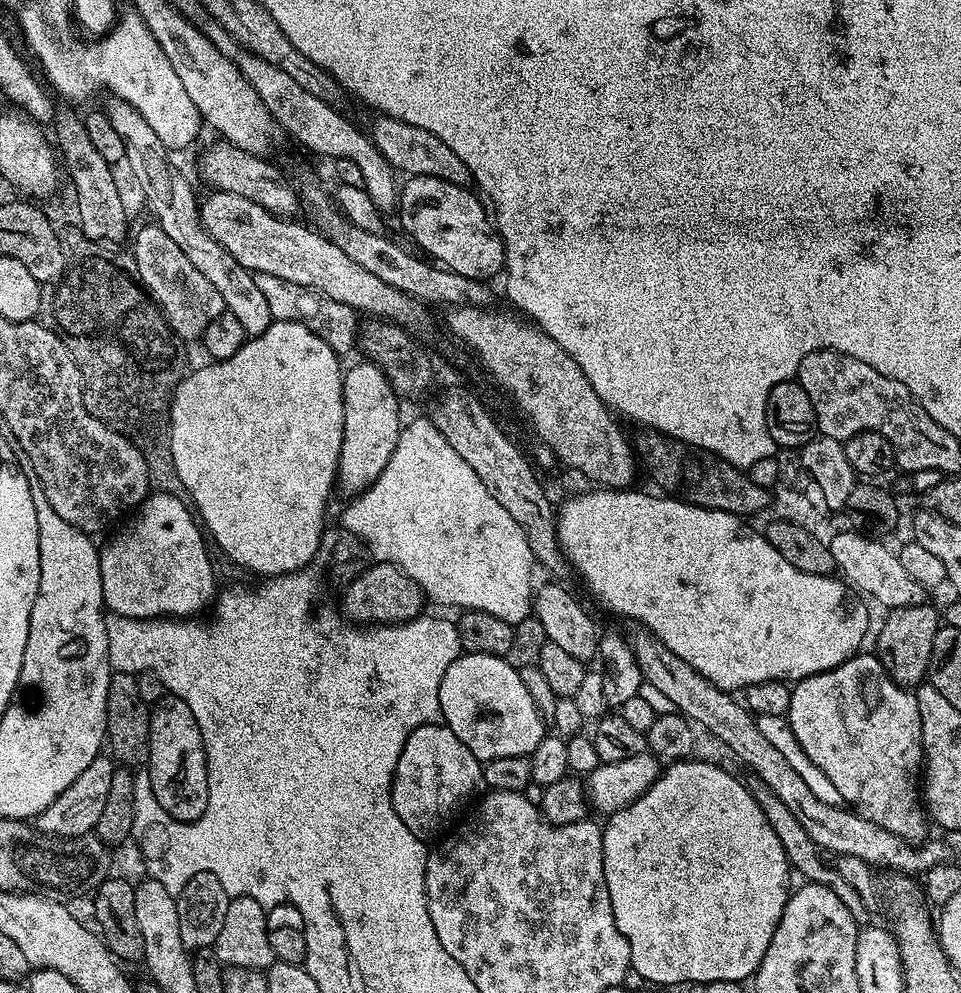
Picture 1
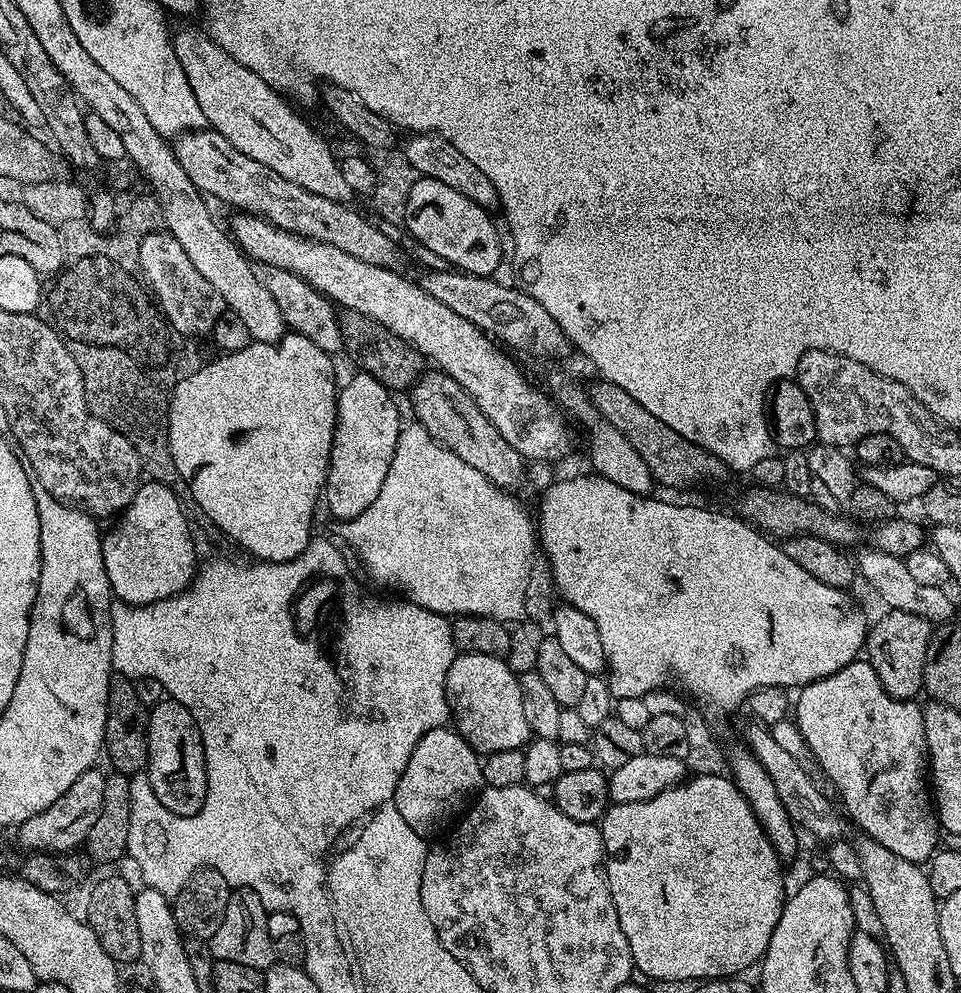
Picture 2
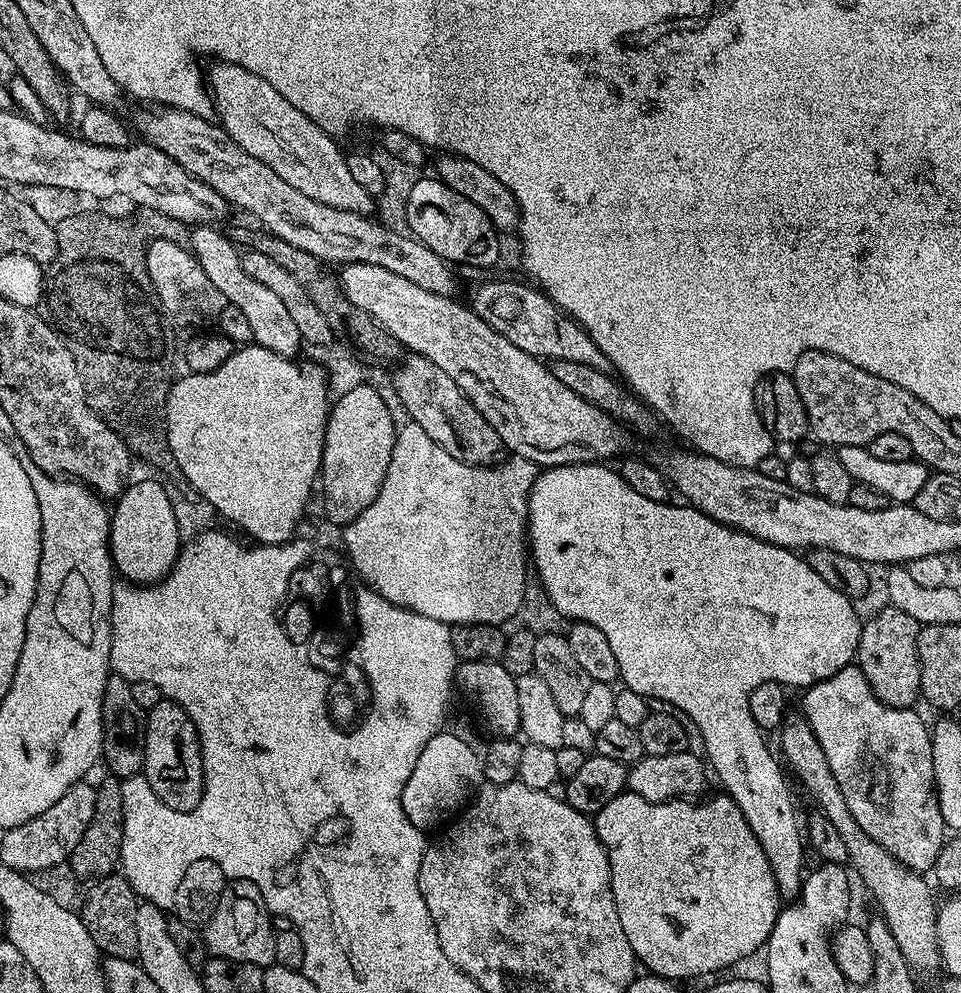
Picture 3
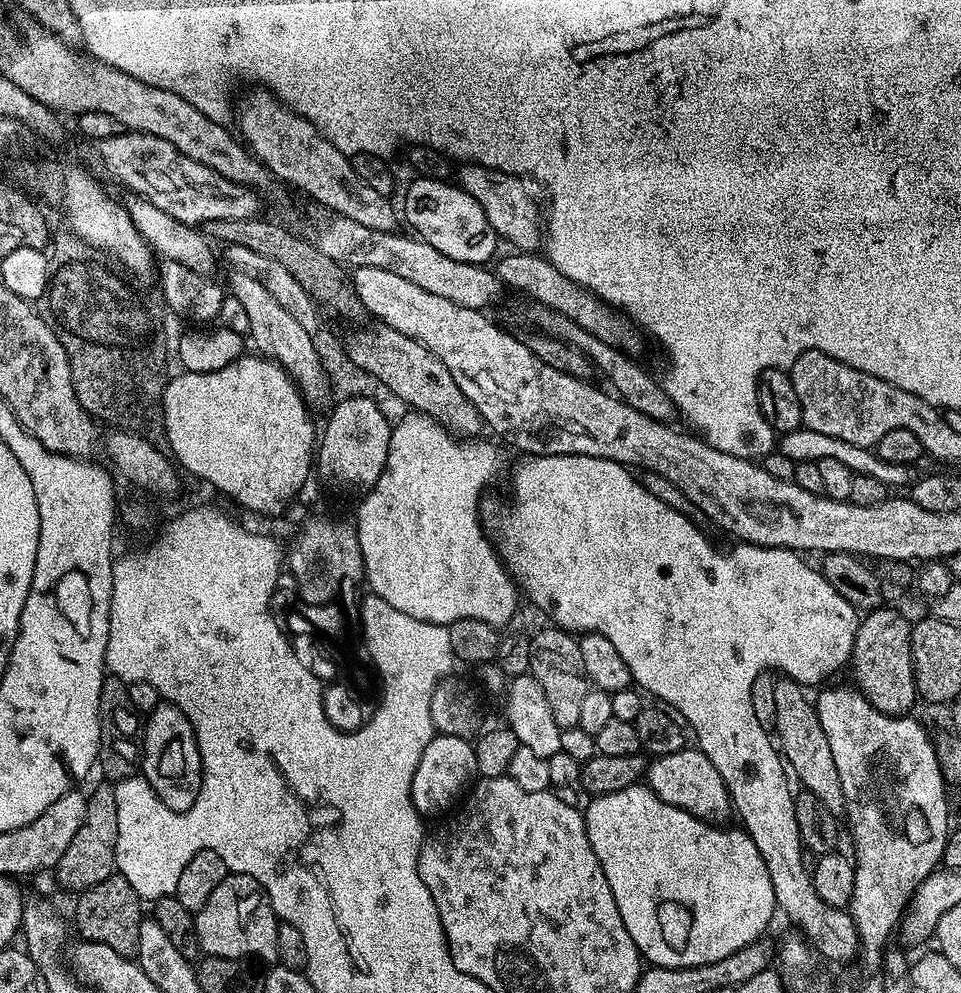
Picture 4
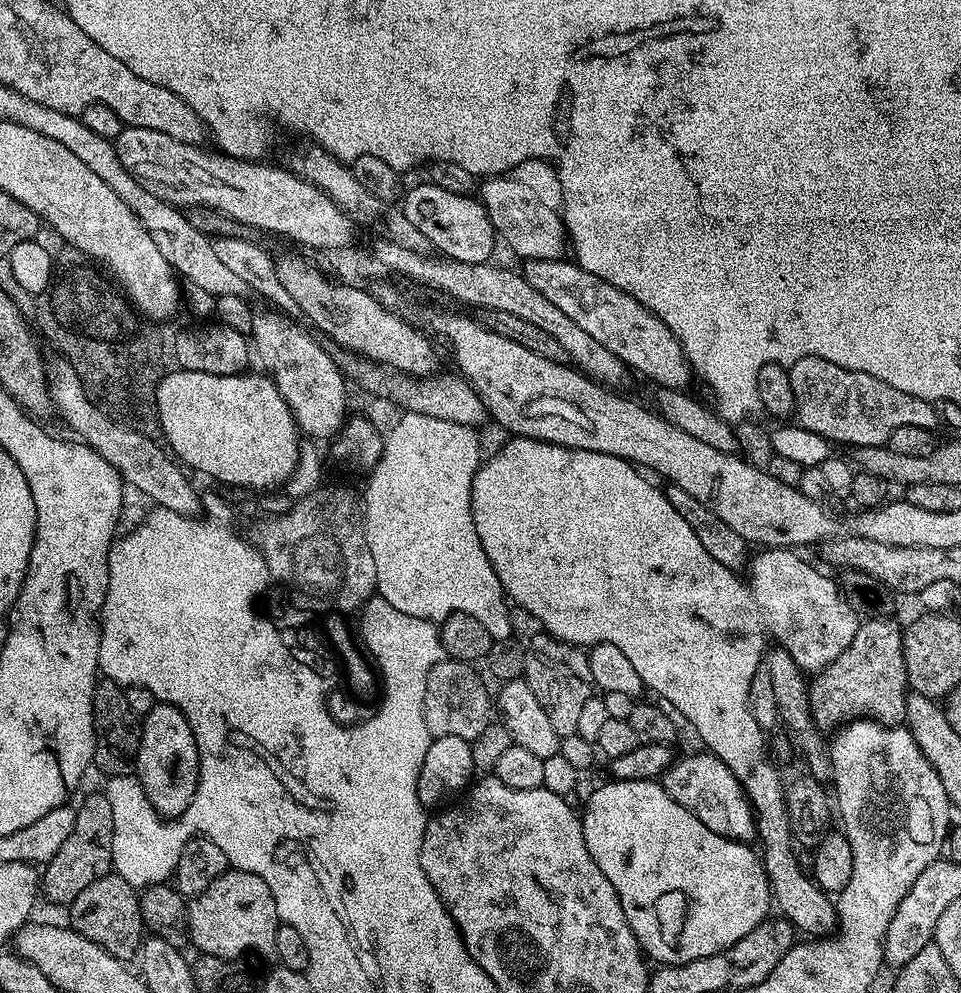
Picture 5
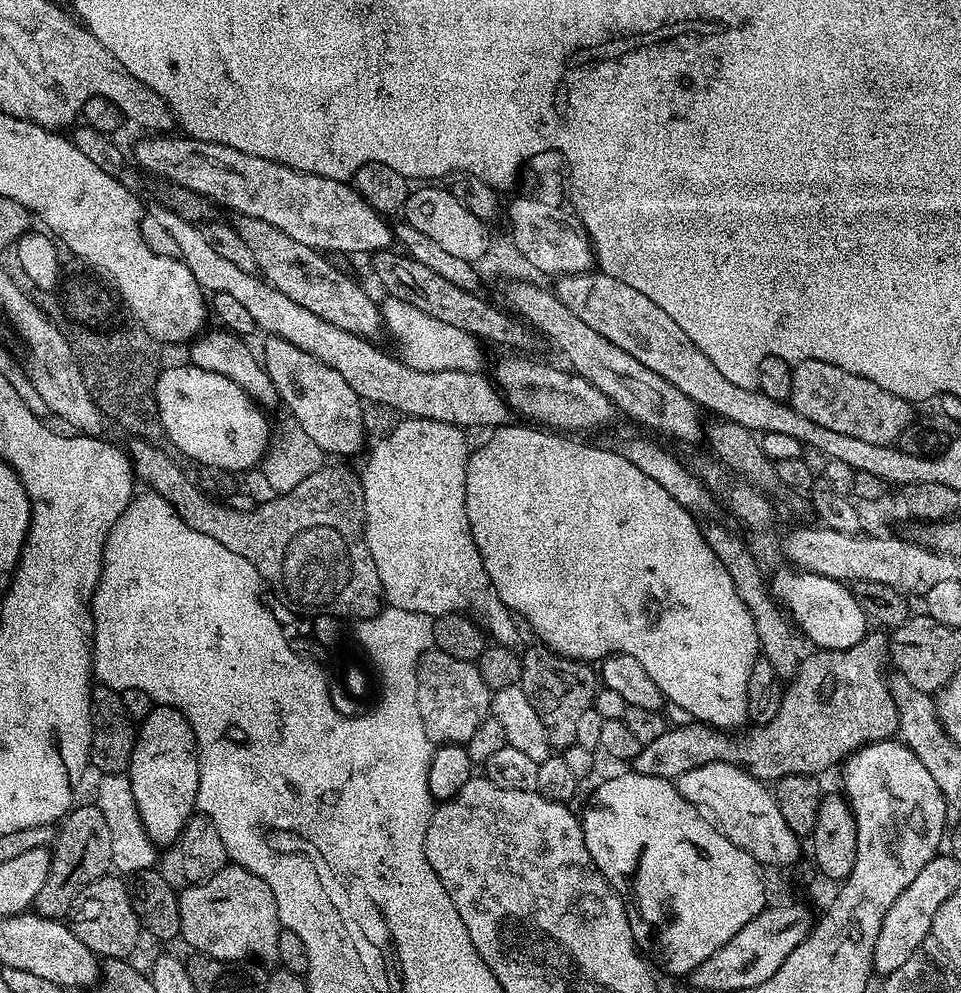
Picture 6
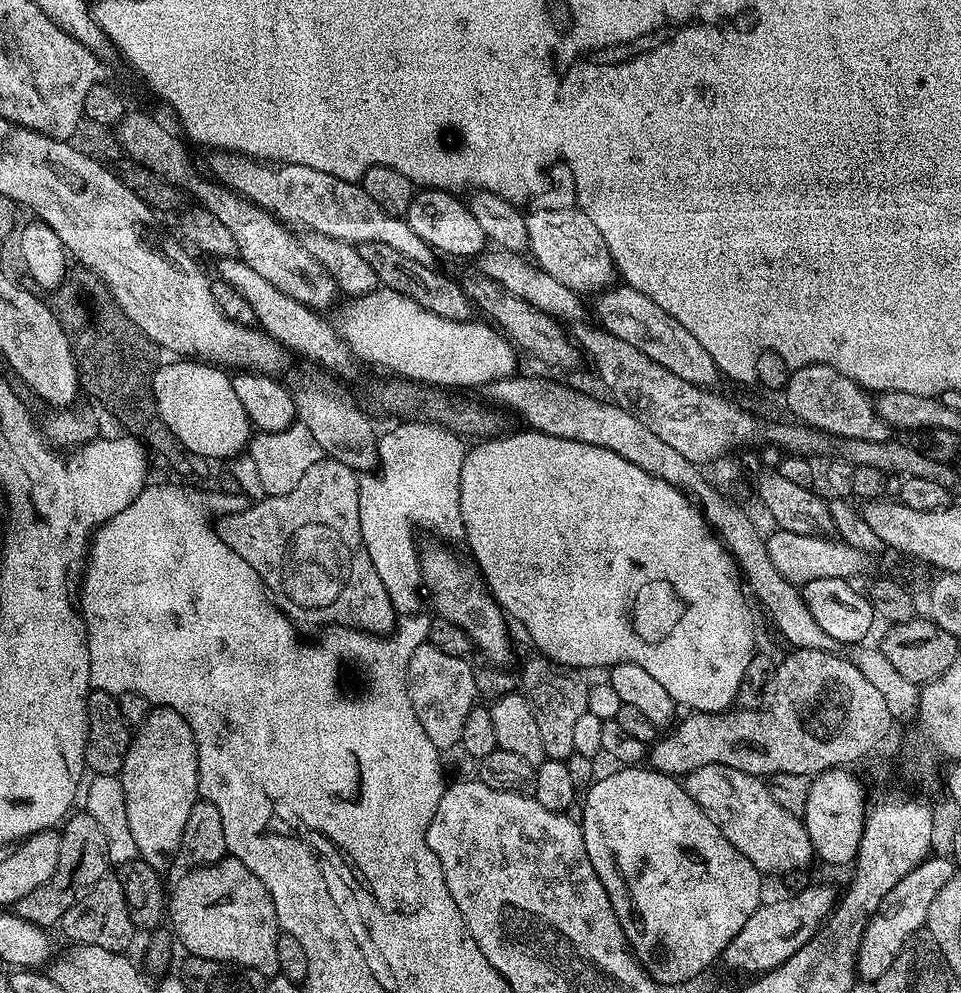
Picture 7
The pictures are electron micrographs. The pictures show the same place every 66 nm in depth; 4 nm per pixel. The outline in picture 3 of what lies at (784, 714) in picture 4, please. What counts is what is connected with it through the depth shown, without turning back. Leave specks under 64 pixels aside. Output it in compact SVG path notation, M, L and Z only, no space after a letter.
M797 716L797 718L789 717L781 725L779 736L781 757L785 760L786 764L788 762L799 782L814 798L817 803L817 809L826 814L826 818L829 818L830 822L833 823L834 830L841 836L842 842L845 843L849 865L855 877L858 880L860 878L865 888L874 896L874 900L879 906L877 908L879 913L890 926L890 934L894 934L894 938L902 950L902 958L906 958L906 962L911 966L913 973L916 974L921 974L920 972L932 972L935 968L939 969L942 961L940 958L940 947L938 946L938 930L936 929L938 904L937 901L934 902L932 892L928 886L929 881L923 875L906 867L905 864L898 862L884 847L880 846L878 842L874 842L858 826L858 822L854 821L854 816L846 804L846 798L842 795L841 787L838 786L838 780L834 778L833 768L830 766L830 762L827 761L826 754L822 751L821 743L818 742L817 736L811 730L806 719L802 716Z

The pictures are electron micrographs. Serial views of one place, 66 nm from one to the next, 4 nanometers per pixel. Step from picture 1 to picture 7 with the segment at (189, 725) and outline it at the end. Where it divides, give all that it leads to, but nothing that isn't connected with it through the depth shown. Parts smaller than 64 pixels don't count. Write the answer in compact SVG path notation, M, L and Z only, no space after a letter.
M167 706L153 707L151 714L134 732L132 745L126 754L126 762L118 773L126 798L126 818L130 821L130 832L134 834L134 844L139 859L150 866L164 870L171 865L175 855L180 851L182 830L186 830L186 818L194 810L200 786L200 767L196 739L182 714Z

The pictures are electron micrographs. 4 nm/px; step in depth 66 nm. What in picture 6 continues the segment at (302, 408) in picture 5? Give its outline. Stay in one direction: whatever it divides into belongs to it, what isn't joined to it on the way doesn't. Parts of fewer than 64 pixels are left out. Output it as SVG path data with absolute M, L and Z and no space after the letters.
M268 336L265 341L264 356L262 352L264 369L278 390L280 404L288 407L289 414L296 419L295 427L304 431L329 457L359 457L365 451L365 405L360 396L350 390L350 382L346 382L338 370L330 370L326 362L318 362L314 354L306 354L306 350L298 350L294 342L286 342L286 338Z

